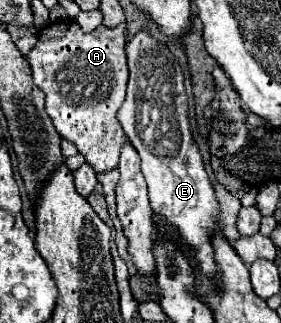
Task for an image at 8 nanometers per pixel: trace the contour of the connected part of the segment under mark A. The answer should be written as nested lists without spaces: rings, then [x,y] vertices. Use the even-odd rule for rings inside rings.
[[[58,21],[38,33],[38,41],[28,53],[34,83],[46,95],[46,113],[56,131],[78,147],[96,173],[116,169],[120,147],[126,141],[116,119],[128,83],[124,31],[126,23],[116,27],[100,25],[96,31],[84,33],[76,21]]]

